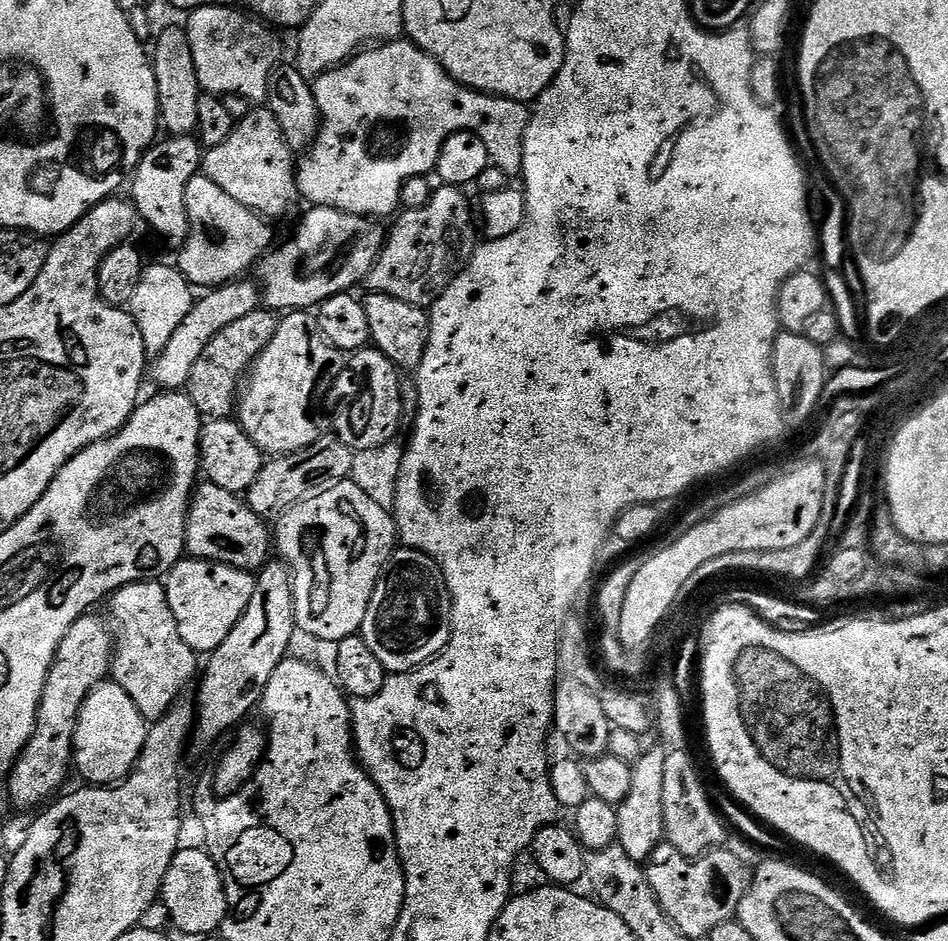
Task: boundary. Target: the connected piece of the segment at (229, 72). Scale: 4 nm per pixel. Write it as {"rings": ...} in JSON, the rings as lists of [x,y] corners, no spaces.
{"rings":[[[216,2],[209,3],[206,8],[197,8],[186,23],[186,31],[190,38],[190,50],[194,53],[194,70],[198,74],[201,89],[208,94],[219,94],[221,97],[245,96],[252,102],[260,102],[268,96],[268,83],[273,70],[281,63],[280,40],[267,23],[261,22],[255,15],[241,10],[239,7],[219,8]]]}

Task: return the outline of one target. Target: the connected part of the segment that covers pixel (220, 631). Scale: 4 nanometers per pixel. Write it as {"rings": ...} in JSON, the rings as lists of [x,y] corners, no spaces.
{"rings":[[[195,558],[178,561],[166,574],[166,587],[170,610],[174,610],[174,622],[178,622],[182,642],[197,654],[211,654],[218,650],[218,646],[230,638],[230,630],[238,626],[238,618],[242,618],[246,606],[250,606],[255,585],[256,576],[245,568]]]}

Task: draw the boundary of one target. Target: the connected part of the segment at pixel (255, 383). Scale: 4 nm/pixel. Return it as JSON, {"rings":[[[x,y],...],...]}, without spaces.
{"rings":[[[292,310],[285,316],[288,317],[285,320],[283,317],[277,323],[274,338],[270,338],[255,364],[251,365],[246,383],[238,396],[238,422],[244,427],[246,434],[250,434],[260,451],[272,456],[285,456],[287,452],[305,448],[322,435],[322,428],[316,421],[316,403],[331,390],[332,383],[340,376],[340,371],[346,368],[345,353],[339,352],[324,337],[320,323],[311,311]]]}

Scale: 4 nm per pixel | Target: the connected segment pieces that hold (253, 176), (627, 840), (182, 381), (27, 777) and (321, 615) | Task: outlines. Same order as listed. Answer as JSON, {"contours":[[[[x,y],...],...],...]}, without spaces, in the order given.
{"contours":[[[[271,107],[253,108],[256,108],[253,112],[237,119],[235,130],[230,138],[226,138],[226,142],[222,142],[222,146],[214,146],[203,153],[202,172],[254,213],[259,213],[264,218],[284,216],[291,210],[292,203],[298,200],[298,164]]],[[[650,747],[644,750],[636,762],[632,764],[634,778],[630,781],[630,794],[616,809],[618,814],[618,834],[616,843],[630,854],[632,860],[646,862],[654,850],[665,839],[664,811],[662,810],[662,785],[666,783],[666,755],[663,747]]],[[[237,278],[219,287],[213,287],[203,293],[205,296],[201,300],[199,297],[193,303],[190,314],[186,314],[186,318],[182,318],[182,326],[178,326],[178,330],[174,330],[174,338],[170,338],[170,342],[166,342],[166,350],[162,350],[159,356],[155,357],[153,364],[156,365],[153,368],[151,365],[151,379],[153,376],[161,384],[159,386],[161,389],[183,389],[194,370],[194,362],[198,362],[198,358],[202,358],[204,347],[219,332],[226,330],[226,326],[230,326],[230,322],[238,322],[238,318],[246,318],[246,314],[257,311],[257,285],[251,279],[249,279],[250,281],[246,279]]],[[[96,614],[79,616],[74,626],[70,626],[66,638],[62,638],[46,678],[42,702],[36,715],[36,729],[7,777],[6,791],[11,803],[21,804],[21,809],[32,810],[35,804],[43,805],[61,791],[59,788],[63,786],[68,768],[70,772],[73,763],[72,739],[76,733],[80,708],[90,693],[105,683],[109,675],[114,655],[114,636],[107,623],[104,625],[98,617],[92,615]]],[[[349,478],[298,501],[275,524],[275,551],[284,555],[283,563],[292,574],[297,629],[329,642],[357,635],[370,598],[398,544],[393,513],[378,506]]]]}

